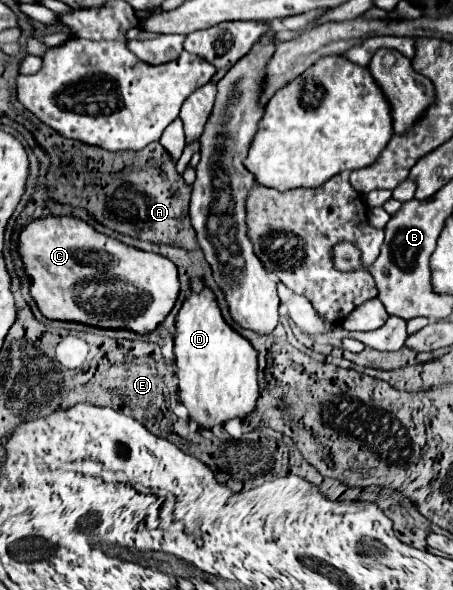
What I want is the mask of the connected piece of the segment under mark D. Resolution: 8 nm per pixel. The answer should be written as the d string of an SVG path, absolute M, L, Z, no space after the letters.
M212 288L192 292L182 304L176 316L174 356L180 402L202 428L224 424L236 416L244 418L254 410L258 398L258 352L244 336L226 324Z

